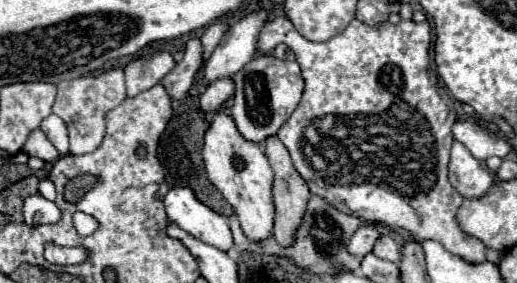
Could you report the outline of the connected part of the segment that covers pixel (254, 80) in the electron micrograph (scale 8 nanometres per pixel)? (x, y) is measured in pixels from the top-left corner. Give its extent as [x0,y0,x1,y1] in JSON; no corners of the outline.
[231,56,303,144]

